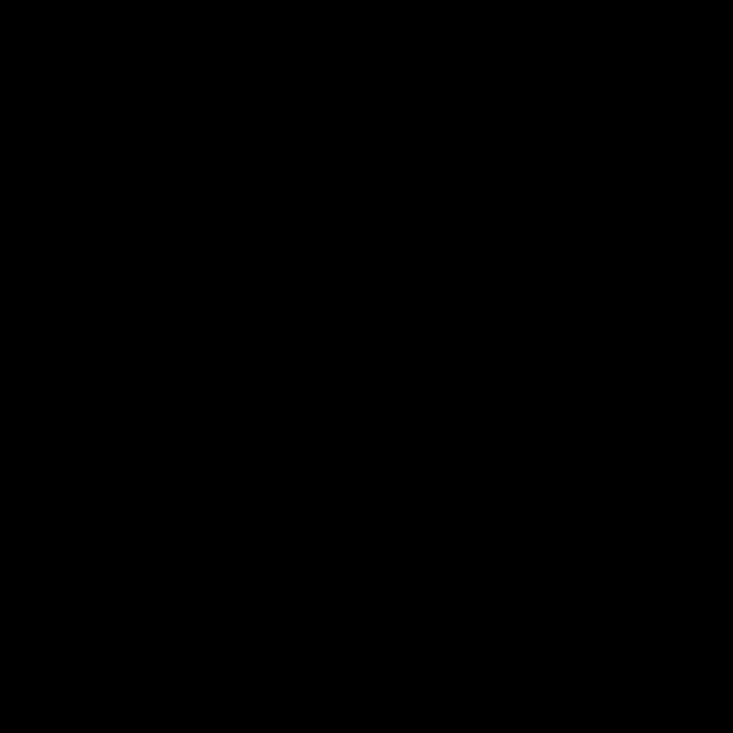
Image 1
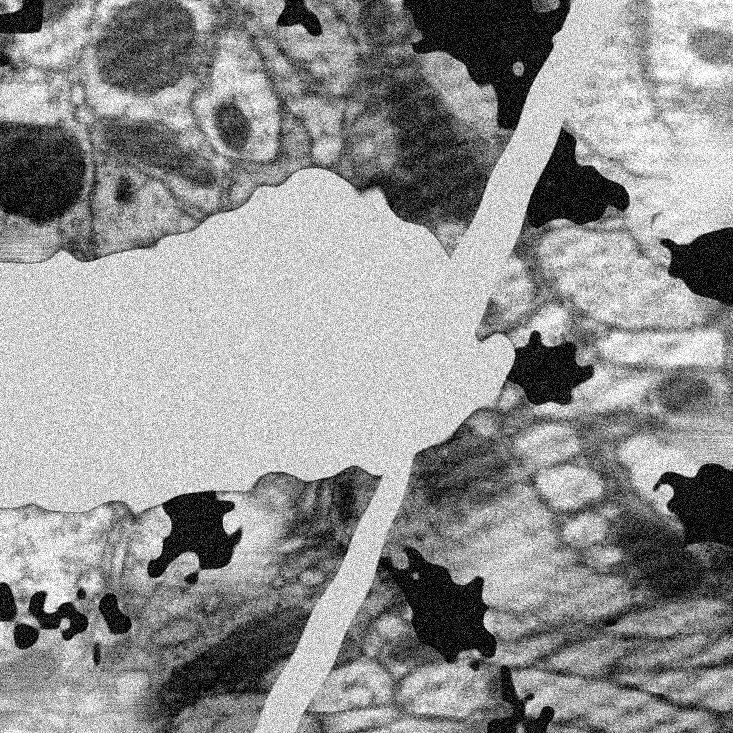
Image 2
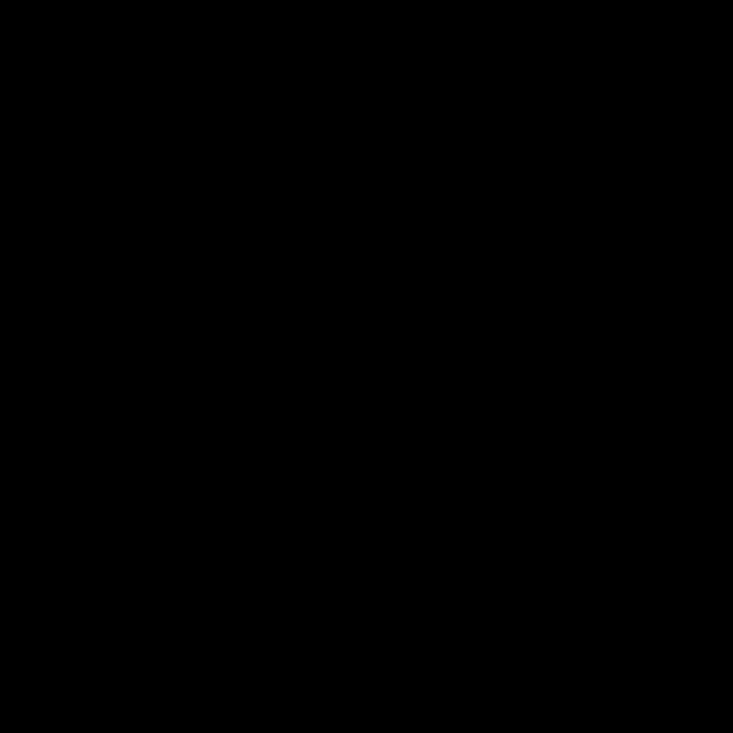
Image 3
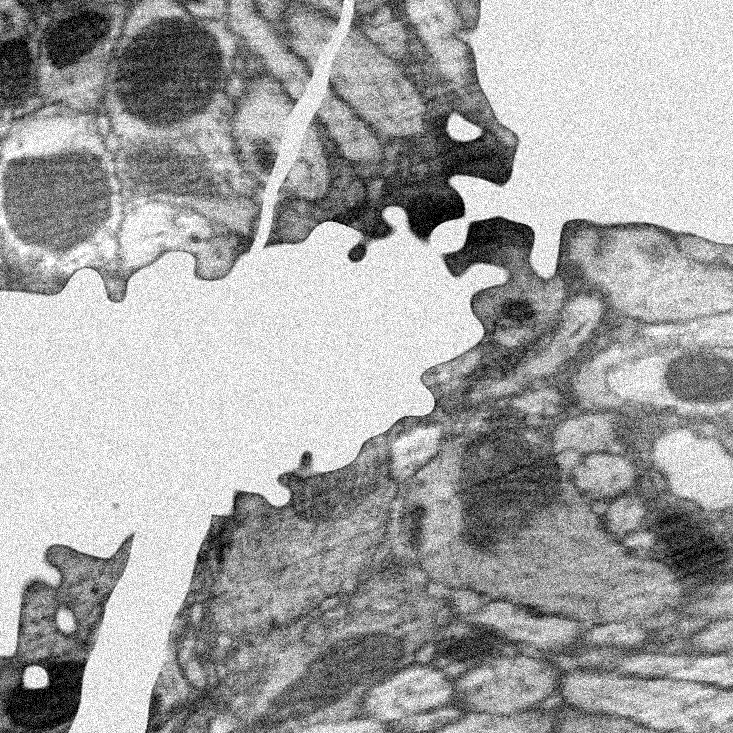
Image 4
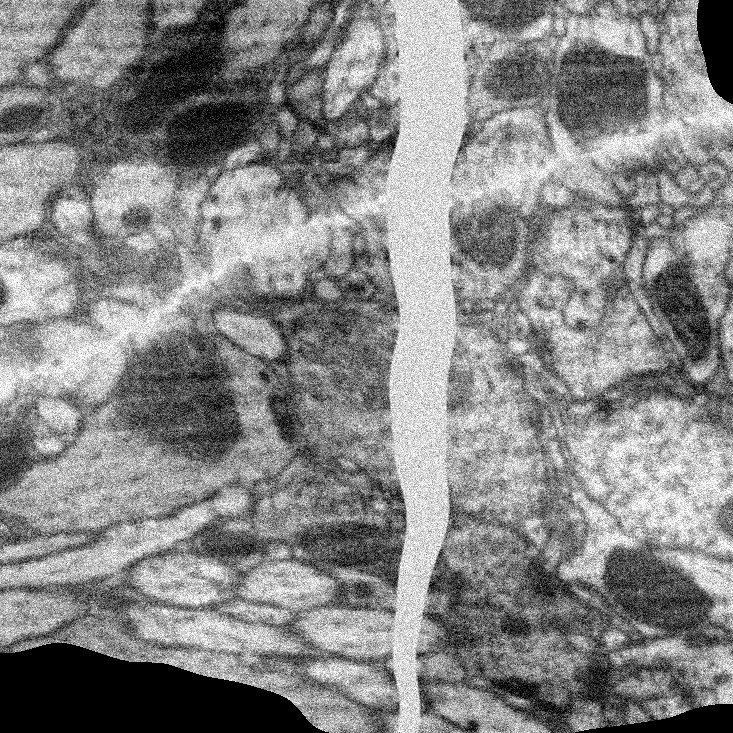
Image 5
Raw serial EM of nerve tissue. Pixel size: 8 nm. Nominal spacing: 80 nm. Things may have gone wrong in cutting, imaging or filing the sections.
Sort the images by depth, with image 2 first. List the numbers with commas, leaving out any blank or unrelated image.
2, 4, 5

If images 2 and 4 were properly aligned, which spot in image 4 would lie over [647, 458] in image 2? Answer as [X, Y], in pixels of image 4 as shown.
[663, 439]

